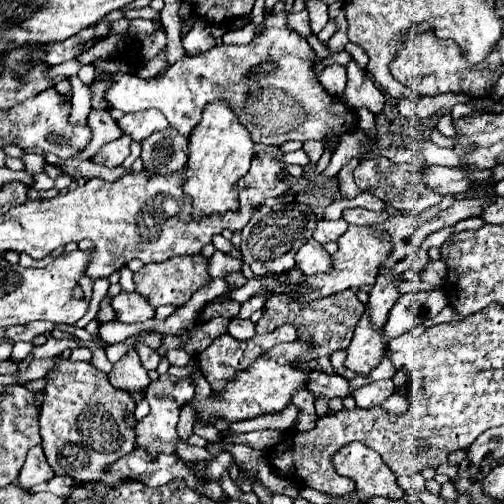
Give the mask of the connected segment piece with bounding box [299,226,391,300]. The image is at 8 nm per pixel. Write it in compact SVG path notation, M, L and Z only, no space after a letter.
M349 226L347 232L339 238L339 252L333 256L333 272L331 274L315 274L305 276L305 280L299 282L299 286L313 288L317 292L309 292L303 296L303 300L315 300L329 294L335 294L339 290L347 288L361 288L365 284L375 284L375 276L383 260L391 254L391 234L377 232L371 226Z

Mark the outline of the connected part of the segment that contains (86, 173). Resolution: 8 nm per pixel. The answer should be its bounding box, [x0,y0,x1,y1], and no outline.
[79,160,127,182]

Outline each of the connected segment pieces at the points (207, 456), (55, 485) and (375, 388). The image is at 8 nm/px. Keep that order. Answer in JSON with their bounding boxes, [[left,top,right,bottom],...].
[[176,441,214,462],[29,476,80,498],[353,380,395,408]]

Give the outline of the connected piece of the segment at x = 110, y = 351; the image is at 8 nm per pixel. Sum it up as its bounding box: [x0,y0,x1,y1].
[105,340,137,364]

